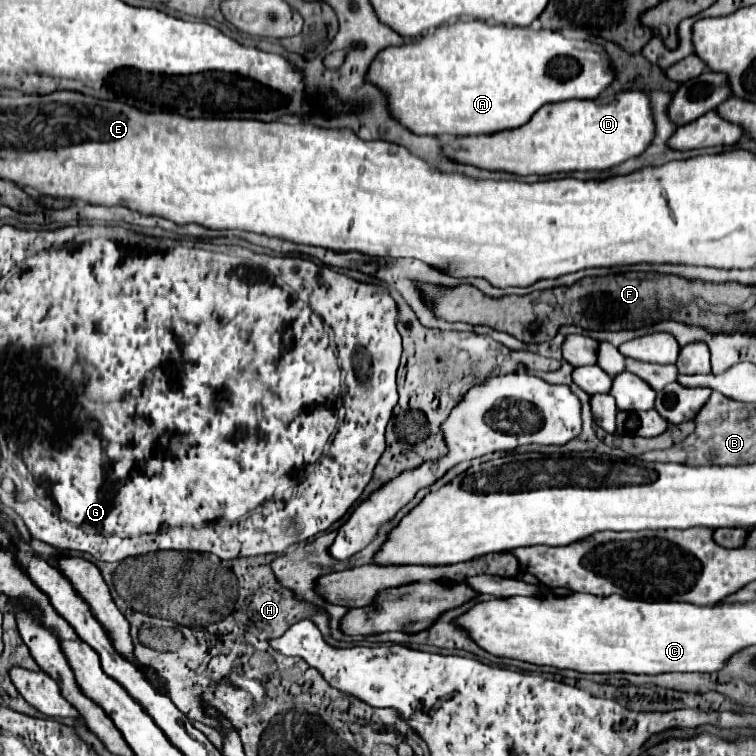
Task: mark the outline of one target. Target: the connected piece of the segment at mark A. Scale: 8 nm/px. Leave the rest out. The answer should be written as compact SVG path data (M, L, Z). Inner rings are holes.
M482 20L452 22L424 34L416 42L384 48L372 60L366 80L384 92L388 112L394 120L414 134L428 136L470 136L518 128L526 124L540 106L572 98L596 98L614 80L612 66L602 46L586 40L570 40L554 30L536 32L529 26L488 24ZM566 56L576 62L566 62Z

